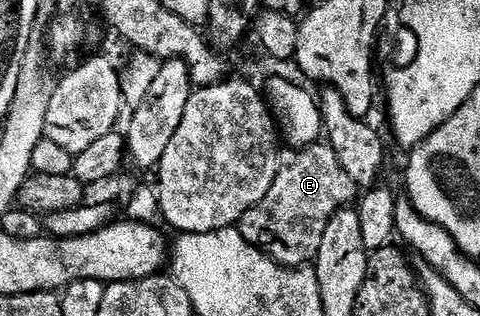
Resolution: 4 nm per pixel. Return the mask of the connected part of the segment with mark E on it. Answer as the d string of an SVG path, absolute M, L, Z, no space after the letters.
M317 141L293 150L291 154L289 159L287 156L281 162L270 185L270 193L266 193L258 205L246 209L238 230L247 243L270 256L275 263L302 267L316 260L322 246L322 233L326 233L330 217L357 202L358 188L350 181L346 169L342 169L338 157L334 157L334 149L330 149L327 142Z

